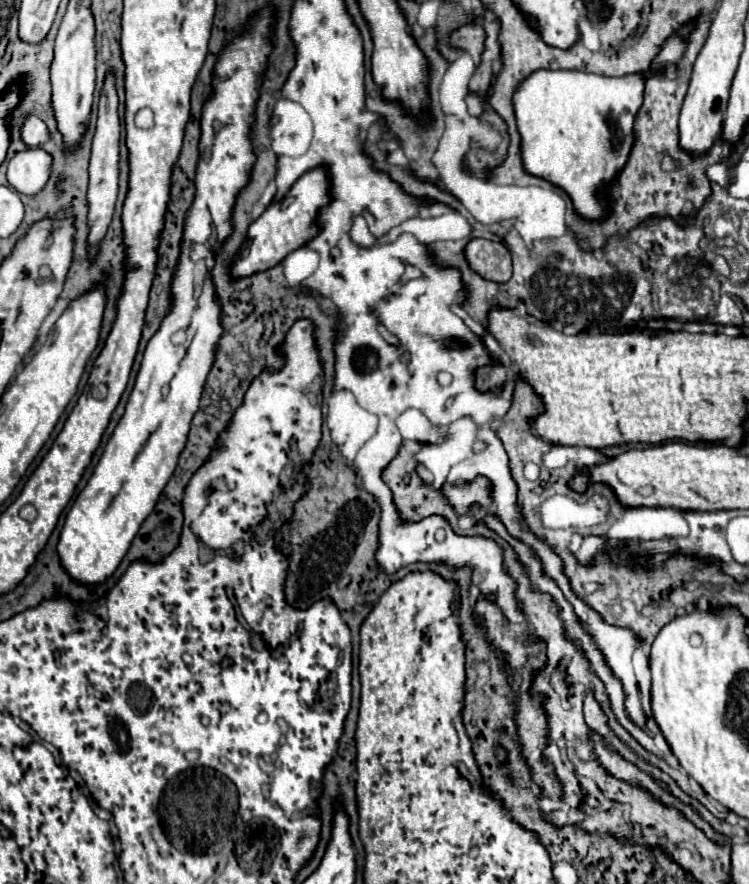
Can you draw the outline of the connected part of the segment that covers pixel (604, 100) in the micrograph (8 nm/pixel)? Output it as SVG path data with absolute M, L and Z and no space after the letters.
M538 70L528 76L514 94L514 112L522 136L522 160L526 172L540 176L566 190L580 216L588 220L604 218L608 214L610 204L600 202L596 194L604 184L616 180L618 172L628 160L634 142L632 124L636 112L642 106L642 94L644 78L640 74L610 78L577 70Z

